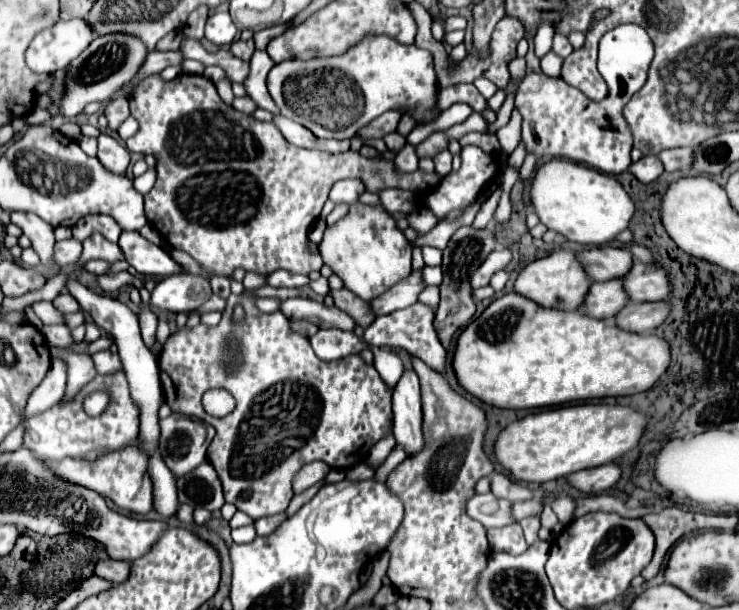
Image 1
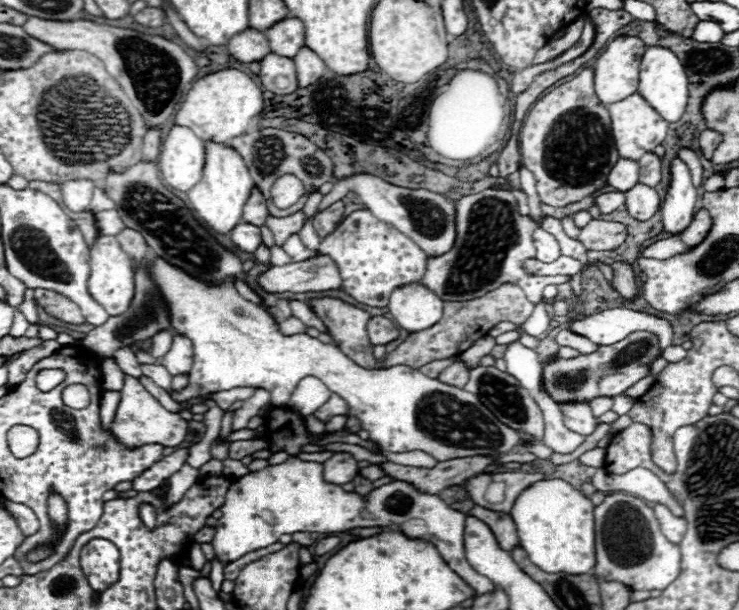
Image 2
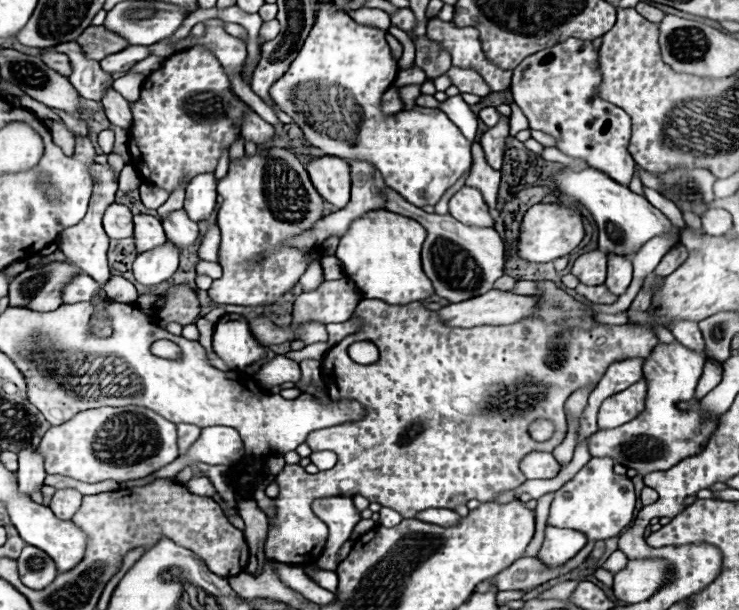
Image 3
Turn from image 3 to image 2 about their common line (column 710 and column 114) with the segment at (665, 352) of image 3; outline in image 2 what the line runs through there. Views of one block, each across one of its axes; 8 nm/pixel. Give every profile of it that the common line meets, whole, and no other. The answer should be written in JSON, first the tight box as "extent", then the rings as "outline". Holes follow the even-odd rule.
{"extent":[112,378,188,446],"outline":[[[136,378],[124,380],[124,386],[120,390],[120,404],[116,410],[116,418],[112,422],[112,434],[118,436],[118,442],[122,442],[124,446],[140,446],[140,444],[178,446],[180,442],[184,442],[186,432],[188,432],[186,420],[162,408],[162,404]]]}

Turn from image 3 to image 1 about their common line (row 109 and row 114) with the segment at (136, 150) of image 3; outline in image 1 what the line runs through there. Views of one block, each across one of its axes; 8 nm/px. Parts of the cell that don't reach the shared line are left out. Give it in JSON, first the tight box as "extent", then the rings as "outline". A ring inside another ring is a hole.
{"extent":[126,74,442,276],"outline":[[[158,74],[146,78],[130,96],[130,114],[140,122],[140,130],[126,140],[126,146],[130,152],[152,154],[156,158],[158,178],[154,188],[144,196],[146,218],[174,248],[188,252],[204,268],[204,276],[232,276],[236,268],[256,274],[272,274],[274,270],[310,274],[312,270],[320,270],[324,262],[310,250],[308,230],[318,220],[330,186],[340,178],[360,178],[370,192],[386,188],[416,192],[436,186],[442,178],[420,168],[410,174],[398,172],[392,160],[372,158],[370,162],[370,158],[354,150],[330,154],[298,148],[272,122],[258,122],[224,104],[214,82],[204,76],[180,74],[170,82],[158,80]]]}

